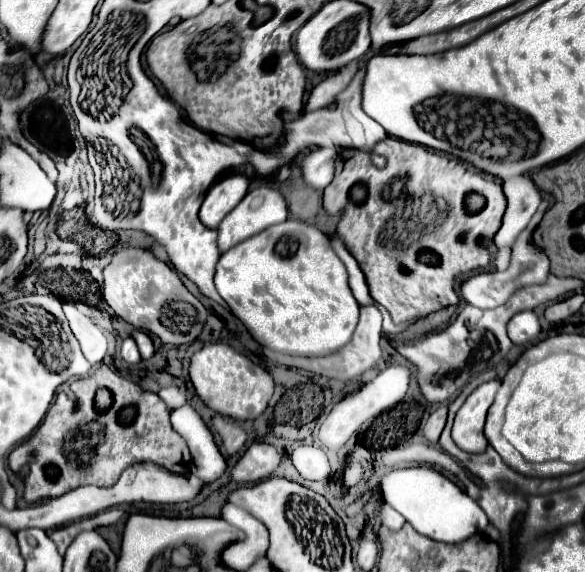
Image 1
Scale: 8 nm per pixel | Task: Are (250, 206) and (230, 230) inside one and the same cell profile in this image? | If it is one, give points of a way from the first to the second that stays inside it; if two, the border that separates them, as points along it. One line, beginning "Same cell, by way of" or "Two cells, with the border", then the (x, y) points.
Same cell, by way of (243, 219)

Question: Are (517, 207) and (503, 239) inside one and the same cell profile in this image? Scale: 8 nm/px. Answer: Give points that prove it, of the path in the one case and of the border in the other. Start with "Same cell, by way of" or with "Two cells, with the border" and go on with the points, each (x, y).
Same cell, by way of (513, 223)

